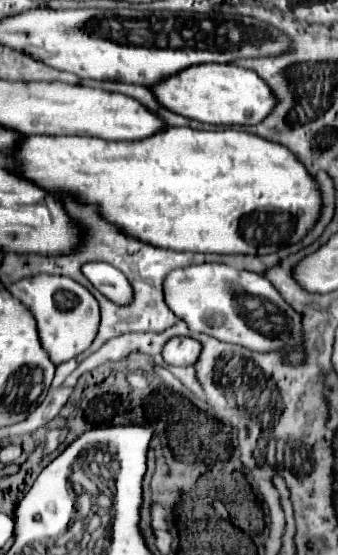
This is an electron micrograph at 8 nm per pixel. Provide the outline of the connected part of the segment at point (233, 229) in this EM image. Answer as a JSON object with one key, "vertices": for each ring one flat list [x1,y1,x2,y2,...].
{"vertices":[[170,127,166,133,158,133,158,137,150,137,150,141,102,141,98,137,26,137,20,141,16,159,20,161,22,177,30,177,30,181,38,181,40,185,46,185,56,197,60,197,60,191,74,193,80,201,96,203,100,207,102,217,108,221,114,221,122,233,132,233,132,237,138,237,142,241,150,241,152,245,158,245,162,249,172,251,194,251,194,253,218,253,218,255,268,255,274,253,280,247,294,245,294,241,302,241,312,227,316,225,320,211,322,211,322,191,316,181,306,169,306,165,284,145,262,139,258,135,246,133,246,131,196,131,190,127]]}

